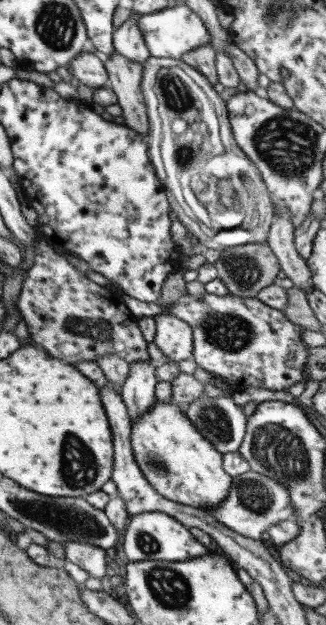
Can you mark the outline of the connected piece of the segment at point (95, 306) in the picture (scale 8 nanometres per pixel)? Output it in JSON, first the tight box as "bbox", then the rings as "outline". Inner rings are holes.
{"bbox":[16,239,149,365],"outline":[[[43,239],[35,243],[33,264],[22,279],[16,309],[25,322],[28,337],[32,339],[33,345],[69,365],[87,361],[95,362],[97,358],[107,355],[117,356],[128,365],[133,362],[149,361],[146,351],[148,343],[143,339],[137,319],[124,306],[122,298],[109,288],[89,280],[85,274],[77,272],[65,260],[62,252],[56,251]]]}

